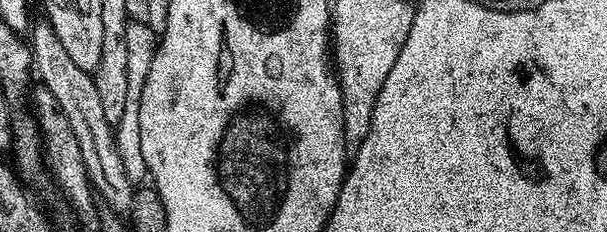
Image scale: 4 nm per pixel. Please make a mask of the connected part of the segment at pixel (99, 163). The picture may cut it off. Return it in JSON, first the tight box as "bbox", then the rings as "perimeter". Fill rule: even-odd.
{"bbox":[28,20,135,215],"perimeter":[[[49,20],[35,24],[28,33],[28,44],[32,63],[32,73],[38,77],[41,88],[47,89],[56,99],[60,111],[68,119],[68,127],[72,127],[72,135],[76,135],[76,143],[80,143],[80,155],[84,159],[86,175],[90,179],[93,192],[106,200],[105,208],[118,215],[129,214],[130,204],[134,198],[135,186],[125,177],[124,164],[120,161],[115,145],[115,130],[104,119],[104,107],[100,103],[100,94],[96,91],[96,83],[91,74],[84,72],[64,51],[64,43],[56,39],[56,31]]]}

